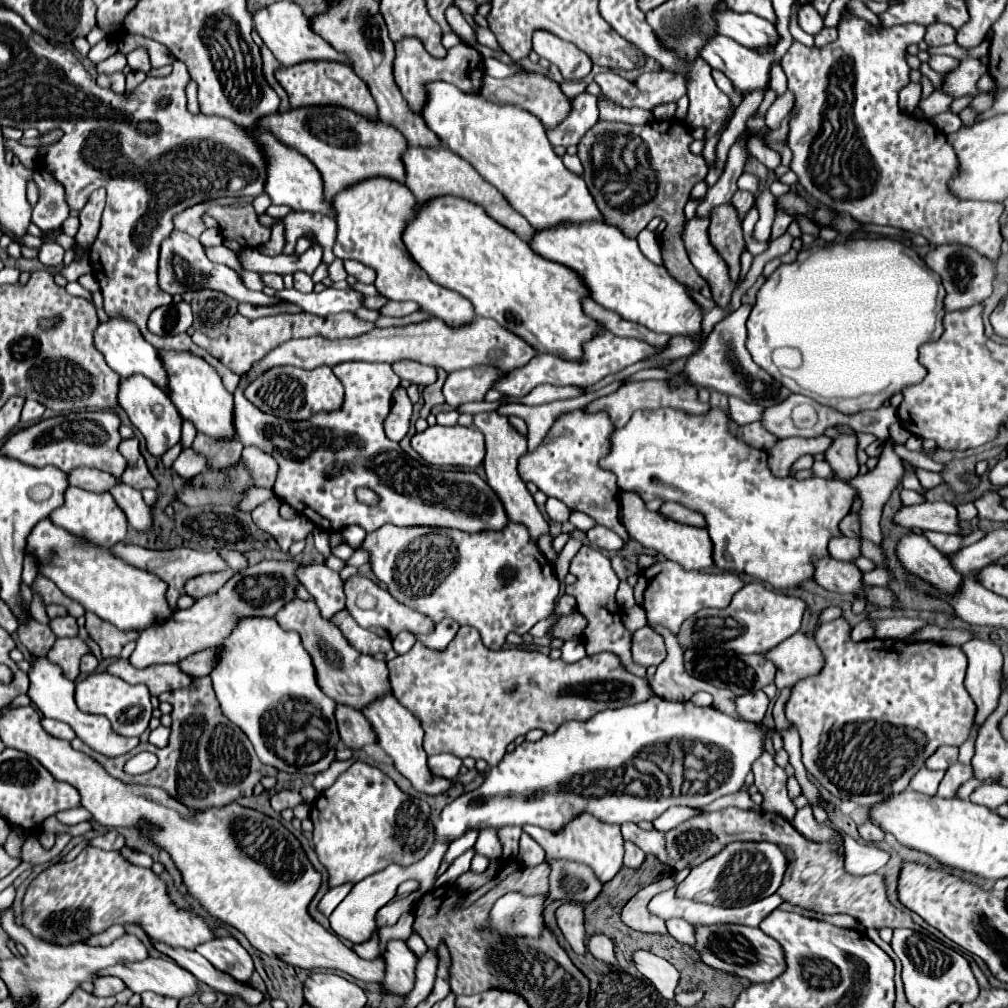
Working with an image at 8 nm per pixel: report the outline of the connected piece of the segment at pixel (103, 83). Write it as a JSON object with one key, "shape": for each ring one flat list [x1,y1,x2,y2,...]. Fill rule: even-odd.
{"shape":[[112,73,112,75,102,75,98,81,100,87,110,87,114,93,124,91,124,73]]}

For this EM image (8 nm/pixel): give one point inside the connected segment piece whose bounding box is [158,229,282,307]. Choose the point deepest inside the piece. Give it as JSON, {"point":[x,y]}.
{"point":[183,266]}

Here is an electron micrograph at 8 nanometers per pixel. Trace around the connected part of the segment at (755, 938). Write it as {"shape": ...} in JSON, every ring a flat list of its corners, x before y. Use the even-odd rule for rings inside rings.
{"shape":[[698,925,694,949,700,953,700,959,706,965,738,977,746,977,752,983,772,981,786,971,786,955,782,945,762,929,750,929,744,925]]}

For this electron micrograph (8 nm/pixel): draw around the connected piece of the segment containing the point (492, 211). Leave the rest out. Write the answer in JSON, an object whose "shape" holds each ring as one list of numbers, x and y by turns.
{"shape":[[410,147,410,151,404,155,404,165,408,169,406,187,414,193,418,205,424,205,424,203,428,203,436,197,444,197,444,195,462,197,462,199,482,205,490,217,494,217,498,223,502,223,504,227,514,231,520,239,532,241,532,237,536,235,536,229,528,221,524,221,524,217,520,213,516,213,516,209,512,209,512,205,506,201,506,197,494,185,490,185,468,161,464,161,460,155,452,153,450,149,446,149,446,147,436,147,436,149]]}

